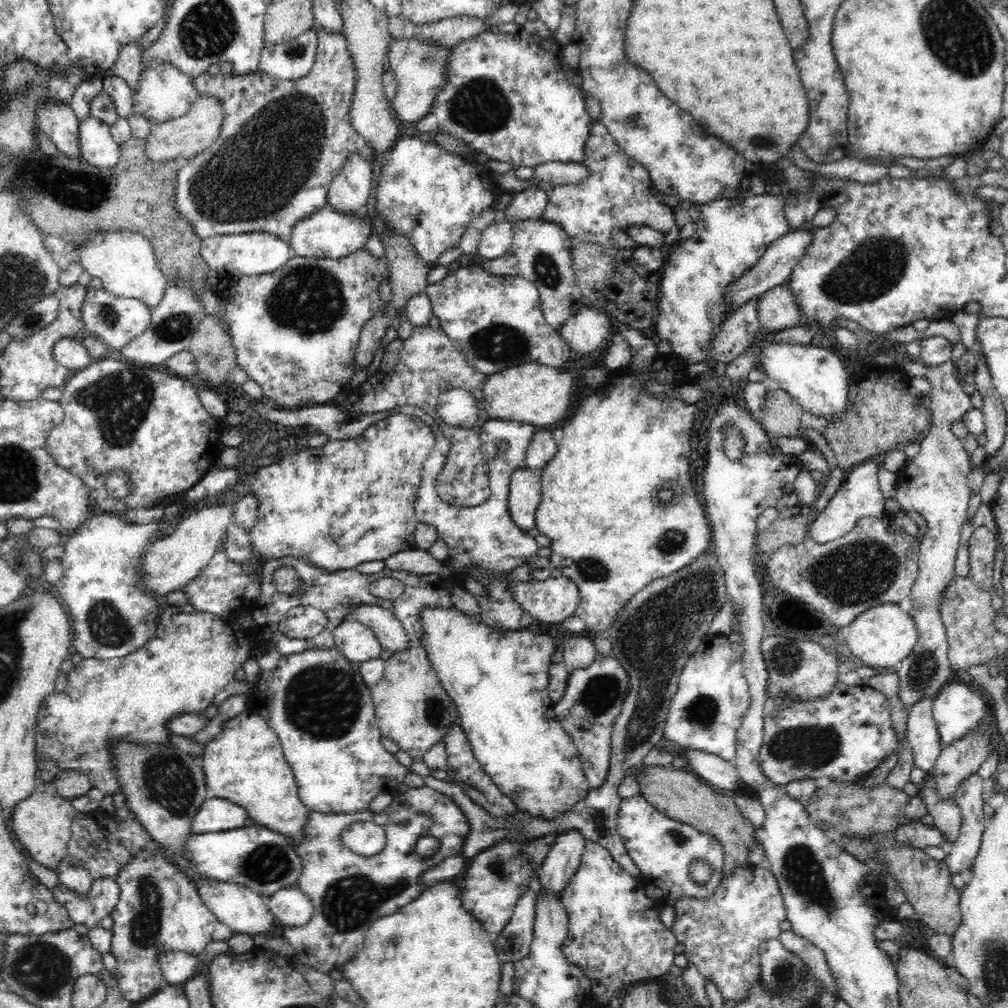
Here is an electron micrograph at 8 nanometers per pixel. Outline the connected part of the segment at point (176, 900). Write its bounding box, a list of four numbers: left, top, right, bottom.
[110,852,236,1003]

